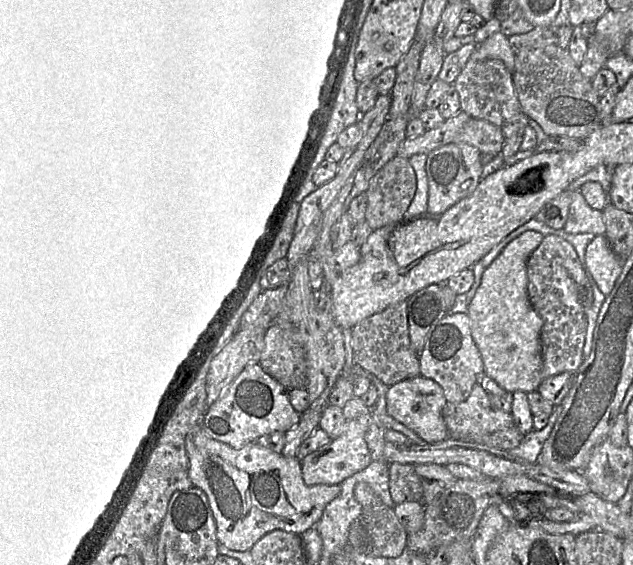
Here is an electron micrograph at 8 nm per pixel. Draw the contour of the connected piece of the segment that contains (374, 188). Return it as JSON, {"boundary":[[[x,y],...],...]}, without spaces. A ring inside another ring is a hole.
{"boundary":[[[395,156],[371,179],[365,196],[365,219],[372,231],[403,221],[417,190],[417,178],[409,159]]]}

